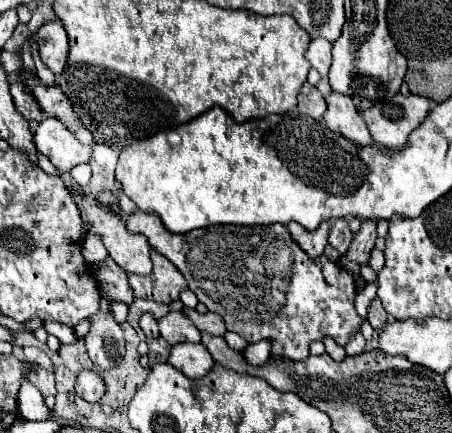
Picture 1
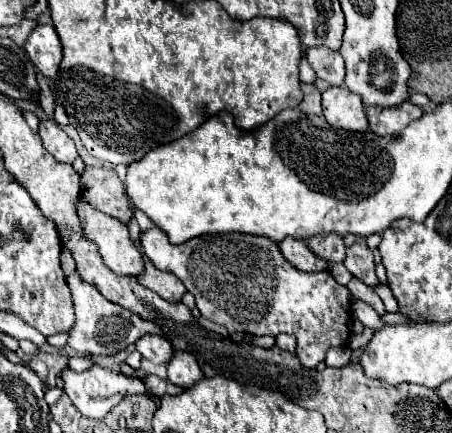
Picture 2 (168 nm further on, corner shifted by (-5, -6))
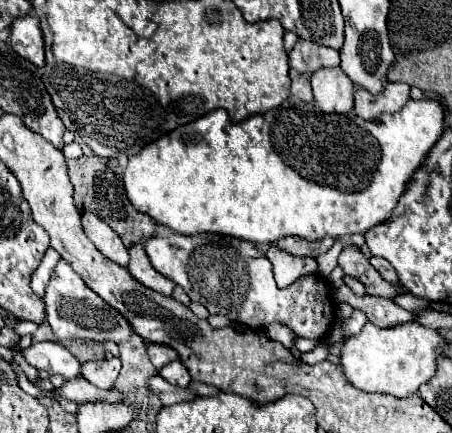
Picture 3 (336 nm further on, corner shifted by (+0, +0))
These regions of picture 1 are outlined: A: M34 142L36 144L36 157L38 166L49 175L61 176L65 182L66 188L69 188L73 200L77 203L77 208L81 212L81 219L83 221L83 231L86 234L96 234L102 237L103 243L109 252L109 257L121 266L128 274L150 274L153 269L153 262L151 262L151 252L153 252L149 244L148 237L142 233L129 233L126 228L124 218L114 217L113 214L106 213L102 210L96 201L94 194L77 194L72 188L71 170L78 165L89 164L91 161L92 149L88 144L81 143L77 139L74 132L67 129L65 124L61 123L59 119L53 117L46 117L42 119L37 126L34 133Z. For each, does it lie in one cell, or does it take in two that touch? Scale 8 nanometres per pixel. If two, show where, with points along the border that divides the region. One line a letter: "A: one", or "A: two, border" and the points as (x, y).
A: two, border (36, 150), (39, 150), (57, 168), (64, 169), (69, 173)

